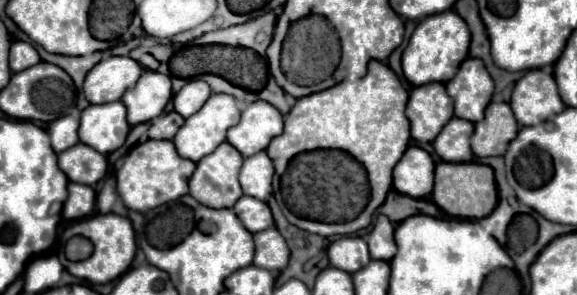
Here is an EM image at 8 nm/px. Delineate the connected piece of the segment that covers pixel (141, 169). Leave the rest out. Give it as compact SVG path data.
M146 140L130 150L124 164L118 168L118 194L126 208L146 212L168 200L176 200L188 194L188 178L192 176L196 164L192 160L182 158L176 152L172 140Z

